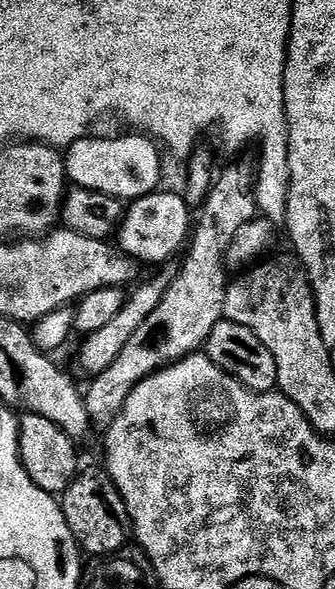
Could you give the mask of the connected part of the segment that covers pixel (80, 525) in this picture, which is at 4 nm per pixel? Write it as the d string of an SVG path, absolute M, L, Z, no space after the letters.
M102 466L80 470L61 496L61 506L73 537L88 556L115 555L128 546L131 518L111 474Z

